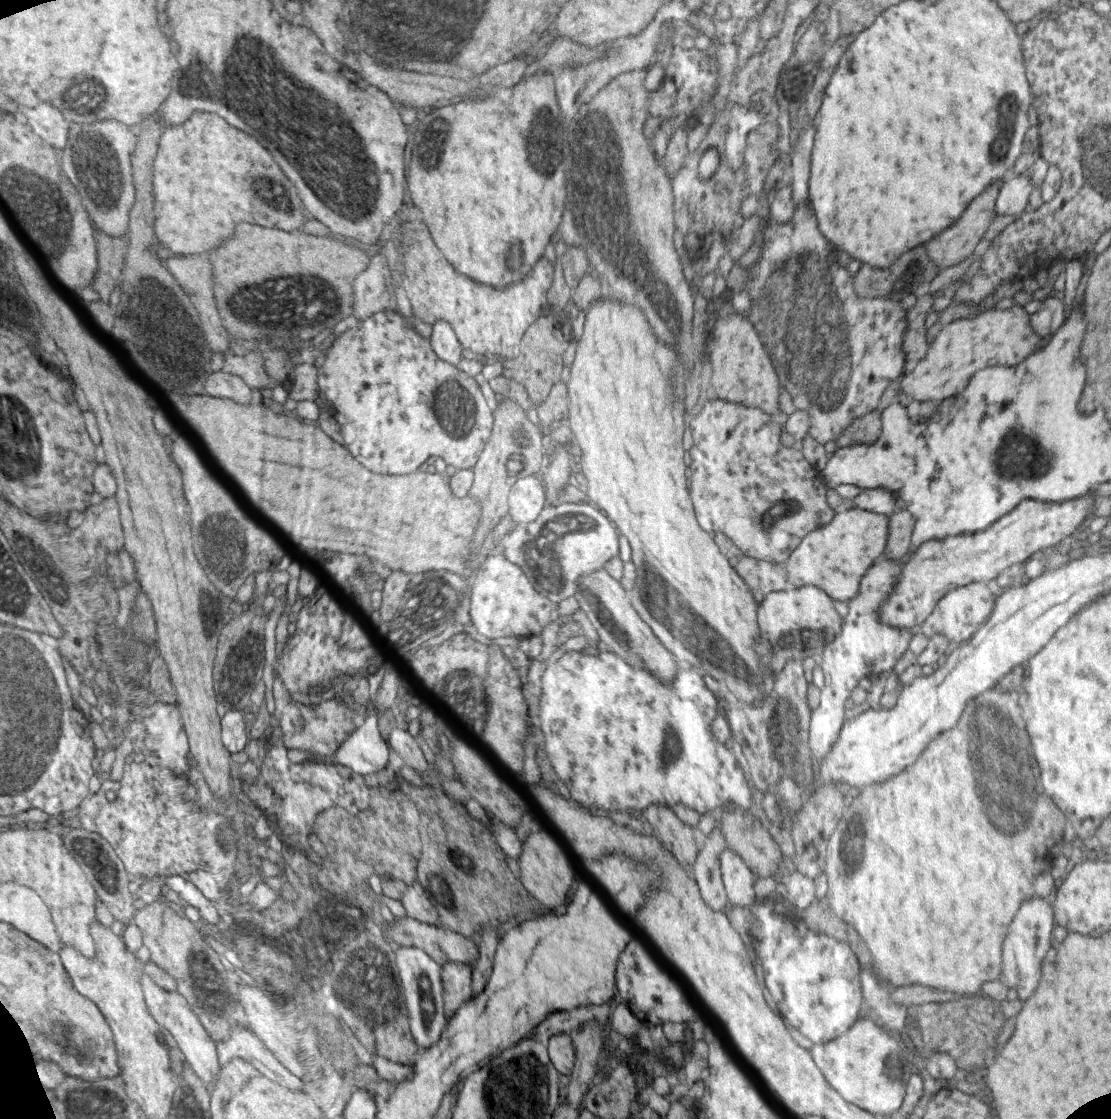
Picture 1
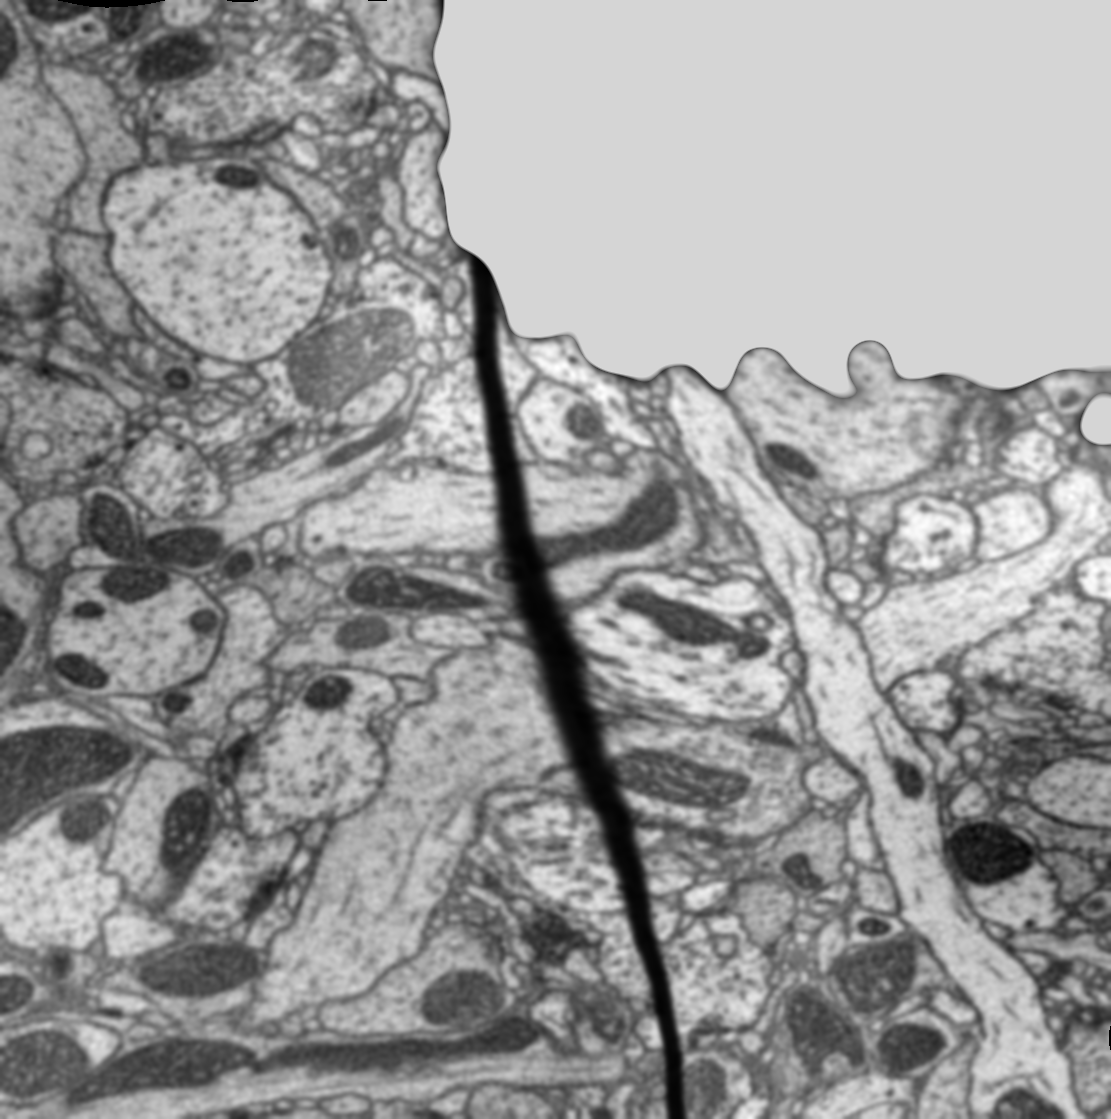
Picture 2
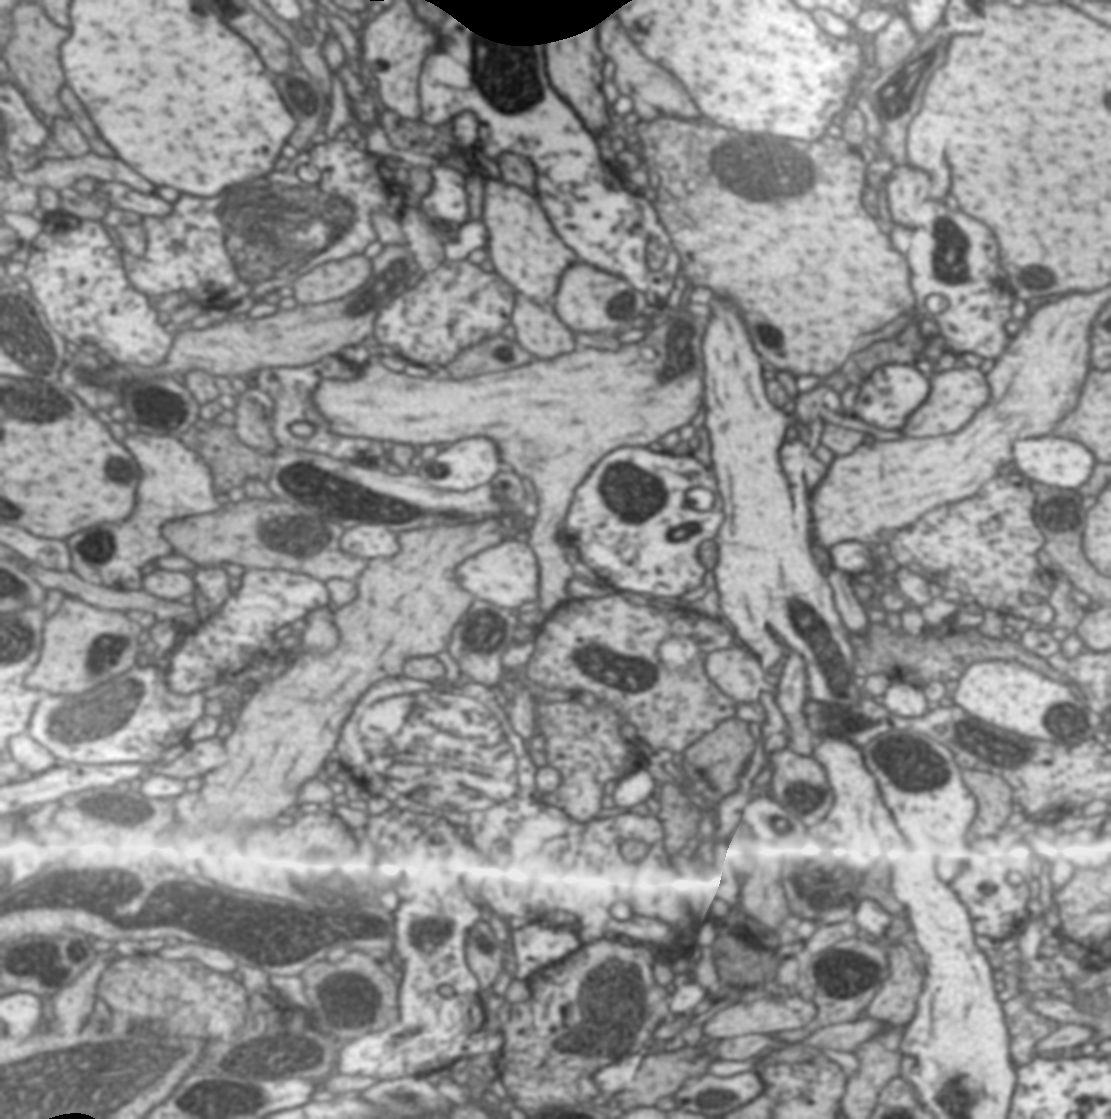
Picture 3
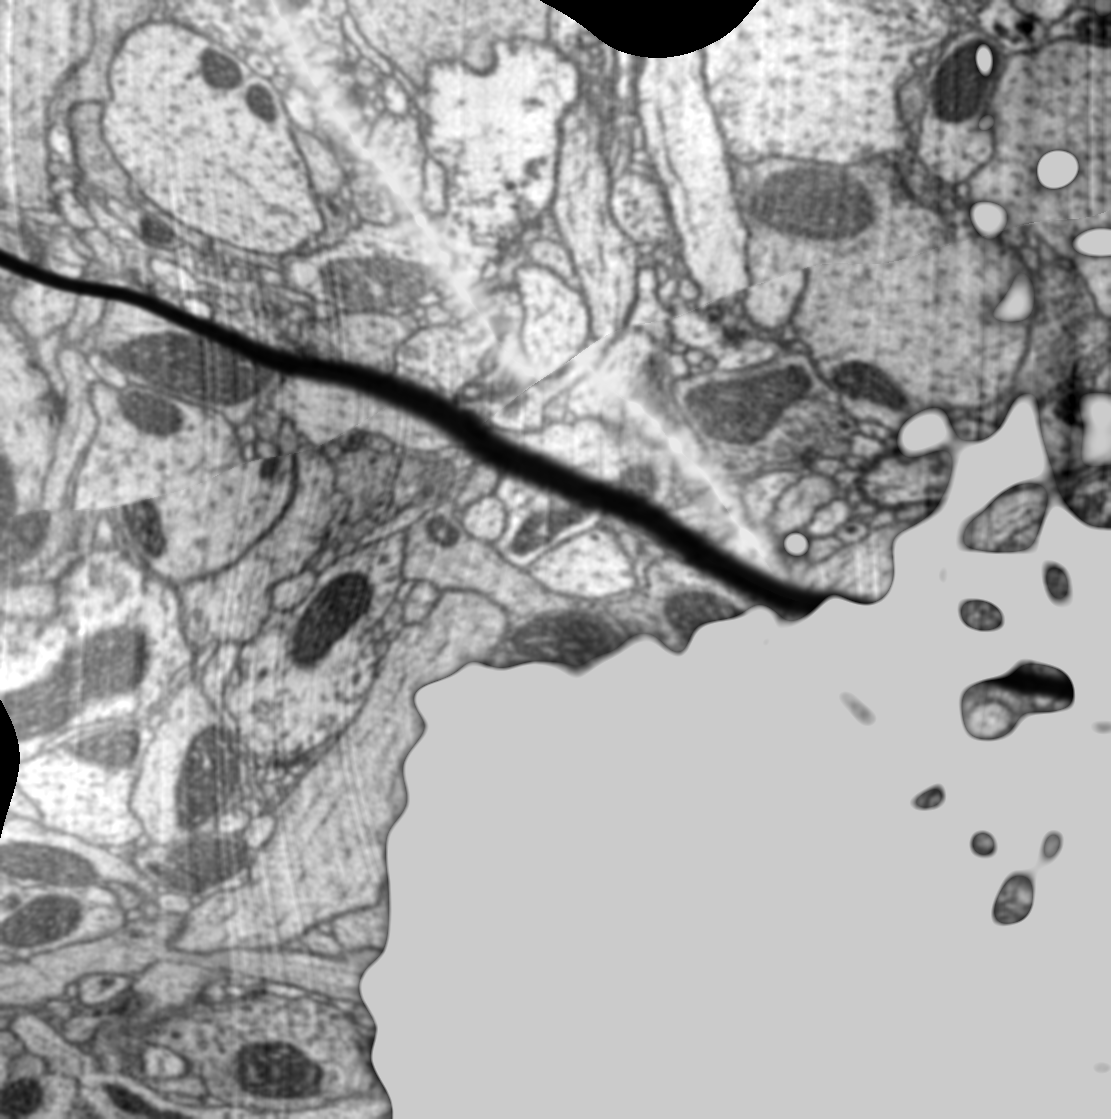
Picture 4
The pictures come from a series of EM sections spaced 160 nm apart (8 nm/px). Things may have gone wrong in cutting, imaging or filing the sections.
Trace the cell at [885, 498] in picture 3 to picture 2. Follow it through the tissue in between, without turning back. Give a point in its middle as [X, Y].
[923, 627]

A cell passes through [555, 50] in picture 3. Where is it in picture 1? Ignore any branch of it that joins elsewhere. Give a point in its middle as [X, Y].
[942, 564]

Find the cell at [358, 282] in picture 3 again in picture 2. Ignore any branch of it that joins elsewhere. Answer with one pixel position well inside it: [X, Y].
[373, 404]

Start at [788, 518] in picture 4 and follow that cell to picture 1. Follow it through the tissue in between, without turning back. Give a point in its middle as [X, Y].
[748, 836]

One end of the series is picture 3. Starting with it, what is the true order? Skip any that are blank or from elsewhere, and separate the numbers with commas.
3, 2, 1, 4

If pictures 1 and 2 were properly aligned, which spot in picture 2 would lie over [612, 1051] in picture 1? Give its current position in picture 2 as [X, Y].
[980, 763]

